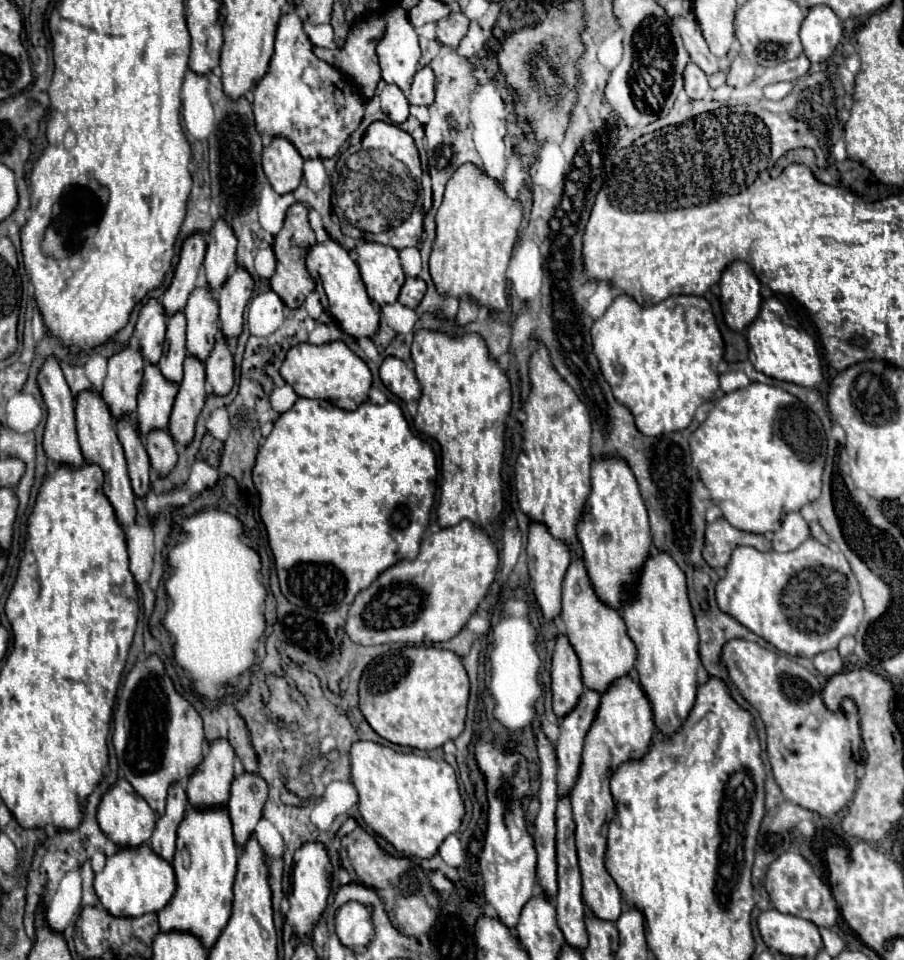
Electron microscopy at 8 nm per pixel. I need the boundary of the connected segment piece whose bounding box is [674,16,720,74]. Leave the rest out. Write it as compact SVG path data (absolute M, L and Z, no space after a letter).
M680 16L680 18L674 20L674 24L676 24L676 28L678 28L678 32L684 40L684 46L690 54L690 60L694 64L698 64L706 74L716 74L720 70L720 60L708 50L706 40L702 38L700 30L696 30L698 28L696 22L690 20L690 18Z

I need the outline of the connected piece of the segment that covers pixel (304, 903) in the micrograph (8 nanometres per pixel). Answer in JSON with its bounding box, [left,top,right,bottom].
[286,842,332,938]

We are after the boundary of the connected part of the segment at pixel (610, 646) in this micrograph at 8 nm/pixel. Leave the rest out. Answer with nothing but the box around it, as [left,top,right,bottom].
[562,558,636,694]

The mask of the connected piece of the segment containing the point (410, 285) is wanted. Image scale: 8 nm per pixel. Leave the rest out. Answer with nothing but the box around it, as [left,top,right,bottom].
[398,278,426,308]

